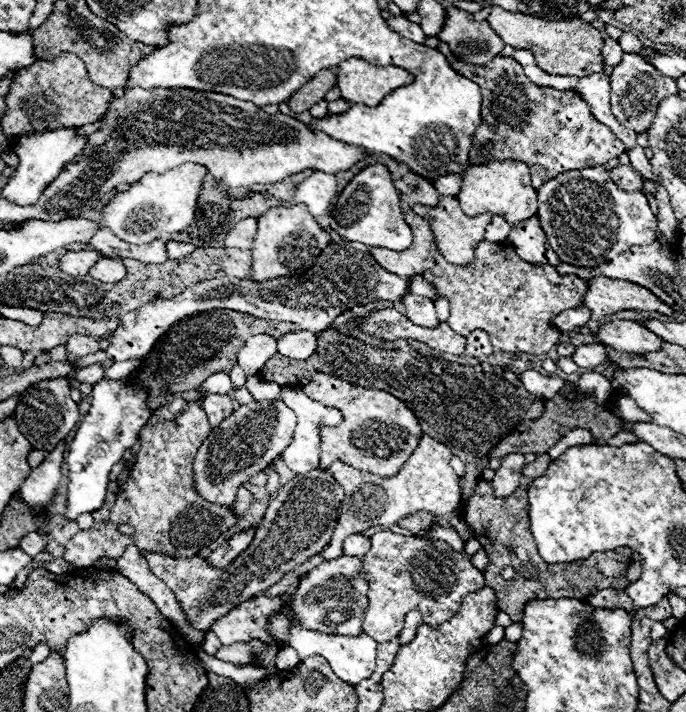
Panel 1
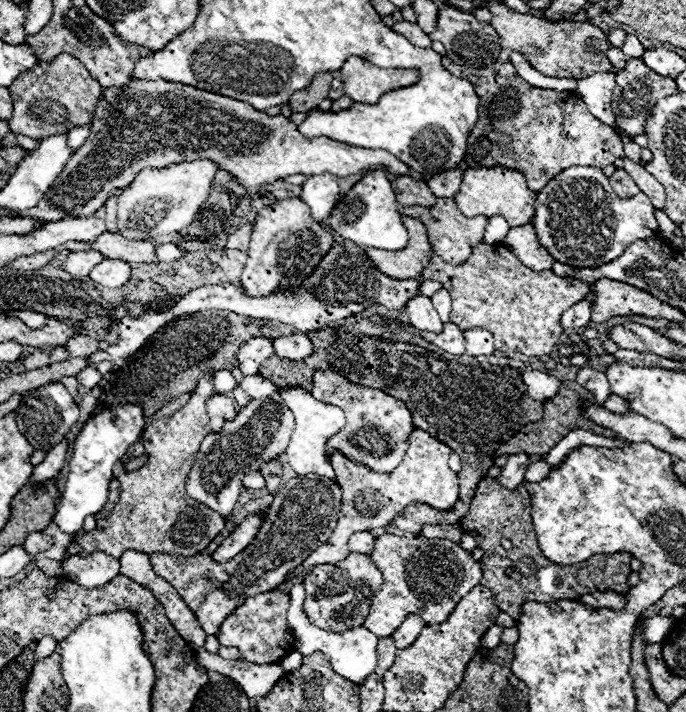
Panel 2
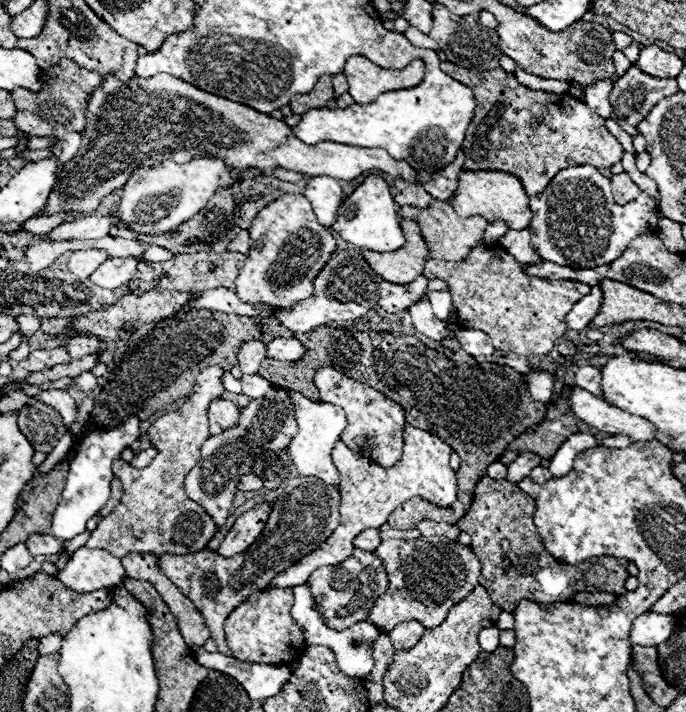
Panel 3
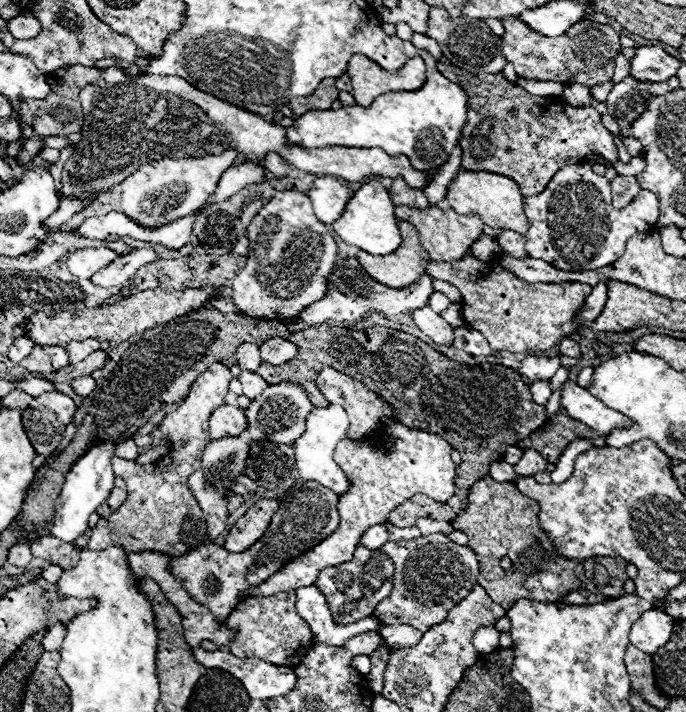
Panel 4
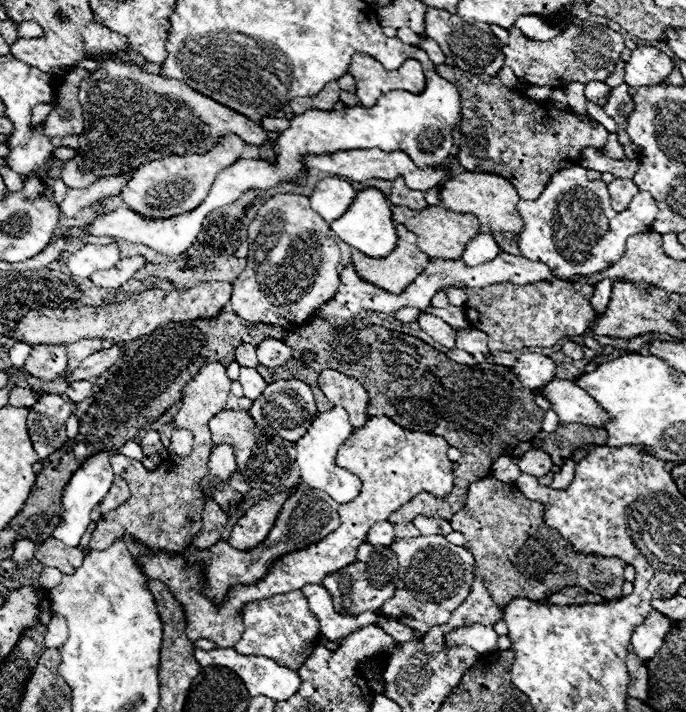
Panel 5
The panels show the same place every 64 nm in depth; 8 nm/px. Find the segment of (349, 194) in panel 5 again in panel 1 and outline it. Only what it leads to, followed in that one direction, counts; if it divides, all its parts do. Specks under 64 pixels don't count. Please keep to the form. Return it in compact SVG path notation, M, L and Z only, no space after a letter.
M314 172L310 178L296 186L294 202L306 204L308 212L314 218L318 218L328 212L328 206L336 198L336 194L338 194L336 176L328 172Z

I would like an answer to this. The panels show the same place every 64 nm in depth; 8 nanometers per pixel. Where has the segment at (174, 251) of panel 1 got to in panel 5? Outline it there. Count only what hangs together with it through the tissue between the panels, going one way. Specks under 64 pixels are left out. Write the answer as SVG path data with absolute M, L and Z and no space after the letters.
M134 256L134 258L124 258L120 260L114 268L104 270L104 272L96 272L90 280L100 286L100 288L120 288L122 284L126 284L136 270L140 270L144 266L144 258L142 256Z

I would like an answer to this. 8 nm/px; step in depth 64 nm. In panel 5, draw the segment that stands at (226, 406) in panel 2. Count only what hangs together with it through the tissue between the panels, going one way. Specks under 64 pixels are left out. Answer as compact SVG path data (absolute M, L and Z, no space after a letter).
M222 410L222 412L218 412L210 420L210 432L212 432L214 444L232 444L234 446L238 472L248 480L248 484L252 484L252 488L262 490L262 496L258 496L256 500L260 500L264 496L272 496L276 492L284 492L284 490L288 490L300 482L300 468L298 468L296 458L294 458L294 444L288 440L280 440L278 436L268 436L266 432L260 432L260 428L256 428L256 424L248 412L244 412L244 410L238 410L238 412Z

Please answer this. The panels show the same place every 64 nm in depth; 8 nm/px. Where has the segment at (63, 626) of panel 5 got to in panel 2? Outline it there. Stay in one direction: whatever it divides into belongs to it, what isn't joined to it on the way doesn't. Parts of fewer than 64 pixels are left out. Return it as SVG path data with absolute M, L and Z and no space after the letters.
M40 638L38 640L38 644L36 644L36 652L34 652L34 658L38 660L38 658L46 658L46 656L50 656L52 652L56 652L56 648L58 648L58 640L54 640L54 638Z

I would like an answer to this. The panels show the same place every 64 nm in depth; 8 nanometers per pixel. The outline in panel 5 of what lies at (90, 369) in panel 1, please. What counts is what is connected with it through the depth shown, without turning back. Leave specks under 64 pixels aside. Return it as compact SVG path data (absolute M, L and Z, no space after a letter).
M88 380L70 382L68 388L66 388L66 396L68 396L72 402L82 402L82 400L86 400L90 394L92 394L92 384L90 384Z

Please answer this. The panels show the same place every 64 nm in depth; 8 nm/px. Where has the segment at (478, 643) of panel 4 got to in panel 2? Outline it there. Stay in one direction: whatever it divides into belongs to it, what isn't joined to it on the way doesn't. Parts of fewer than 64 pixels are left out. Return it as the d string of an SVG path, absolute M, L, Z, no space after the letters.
M492 626L488 628L482 636L480 636L480 646L484 648L496 648L500 644L500 634L502 634L502 628L500 626Z

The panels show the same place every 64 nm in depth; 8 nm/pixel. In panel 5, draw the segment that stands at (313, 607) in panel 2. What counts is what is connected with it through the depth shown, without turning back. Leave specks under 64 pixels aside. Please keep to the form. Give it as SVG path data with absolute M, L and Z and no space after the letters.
M362 544L356 554L356 562L326 576L322 586L330 592L334 600L334 608L344 614L358 614L366 610L378 610L388 598L396 592L396 576L398 576L398 558L394 556L390 546L372 546Z

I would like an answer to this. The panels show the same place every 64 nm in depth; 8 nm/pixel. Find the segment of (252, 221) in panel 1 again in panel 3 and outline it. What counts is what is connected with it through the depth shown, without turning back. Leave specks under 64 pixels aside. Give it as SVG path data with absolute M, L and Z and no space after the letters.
M242 230L242 232L230 242L228 250L240 252L240 254L248 254L248 230Z

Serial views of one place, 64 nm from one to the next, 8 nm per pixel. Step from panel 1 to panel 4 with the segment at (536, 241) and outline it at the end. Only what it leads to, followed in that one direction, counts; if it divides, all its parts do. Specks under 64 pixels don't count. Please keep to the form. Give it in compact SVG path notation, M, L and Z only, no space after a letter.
M502 230L498 236L496 236L502 252L514 256L514 258L526 258L526 252L524 252L524 236L518 234L518 232L512 232L512 230Z

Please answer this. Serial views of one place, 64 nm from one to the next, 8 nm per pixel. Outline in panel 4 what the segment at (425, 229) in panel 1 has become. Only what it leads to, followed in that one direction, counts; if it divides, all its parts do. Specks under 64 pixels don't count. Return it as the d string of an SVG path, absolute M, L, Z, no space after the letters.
M400 222L400 236L404 236L404 244L386 256L374 256L363 250L356 254L364 272L388 288L410 286L426 272L426 264L430 262L430 256L420 246L418 232L412 224Z

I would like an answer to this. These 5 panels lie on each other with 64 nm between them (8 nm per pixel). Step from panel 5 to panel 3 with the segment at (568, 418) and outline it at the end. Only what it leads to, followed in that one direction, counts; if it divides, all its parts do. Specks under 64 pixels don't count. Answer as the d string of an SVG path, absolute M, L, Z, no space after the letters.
M578 386L570 388L568 406L574 412L574 416L578 416L588 426L594 426L602 432L626 434L634 442L654 438L656 428L648 420L644 420L640 416L632 416L618 408L612 408L612 406L604 404L602 398L596 398L588 390L582 390Z

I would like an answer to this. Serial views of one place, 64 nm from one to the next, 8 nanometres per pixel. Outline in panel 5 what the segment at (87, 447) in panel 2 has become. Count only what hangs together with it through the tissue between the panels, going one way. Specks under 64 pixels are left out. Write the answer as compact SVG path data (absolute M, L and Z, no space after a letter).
M98 452L94 456L90 456L90 460L86 460L78 470L76 474L70 478L66 490L64 490L64 496L62 496L62 516L60 516L60 524L56 526L56 530L52 532L52 536L64 544L68 544L70 548L76 548L80 546L80 538L84 536L84 532L88 530L90 526L90 512L96 504L102 502L102 498L108 494L110 486L112 486L112 480L114 480L114 472L110 468L110 454L108 452Z

